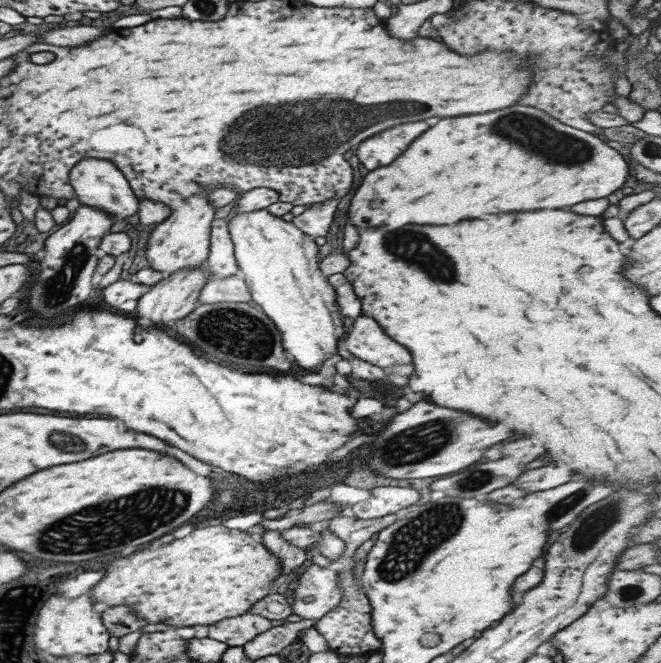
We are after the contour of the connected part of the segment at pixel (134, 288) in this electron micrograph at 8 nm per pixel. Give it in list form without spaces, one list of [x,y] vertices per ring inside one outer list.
[[[118,279],[116,282],[103,288],[104,300],[114,309],[128,313],[134,312],[138,301],[146,291],[149,290],[145,284],[138,284],[131,280]]]

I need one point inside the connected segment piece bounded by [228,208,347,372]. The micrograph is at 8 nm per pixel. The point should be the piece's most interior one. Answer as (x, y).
(280, 264)

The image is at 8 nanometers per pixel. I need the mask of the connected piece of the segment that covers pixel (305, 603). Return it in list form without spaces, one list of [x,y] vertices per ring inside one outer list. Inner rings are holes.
[[[313,564],[299,575],[299,584],[290,601],[294,614],[317,621],[338,606],[343,595],[338,586],[338,571]]]

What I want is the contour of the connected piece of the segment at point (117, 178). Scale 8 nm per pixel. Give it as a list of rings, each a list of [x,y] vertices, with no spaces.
[[[100,158],[81,160],[70,169],[68,181],[82,205],[103,210],[111,214],[116,221],[124,220],[139,212],[139,198],[131,189],[128,179],[108,160],[100,160]]]

